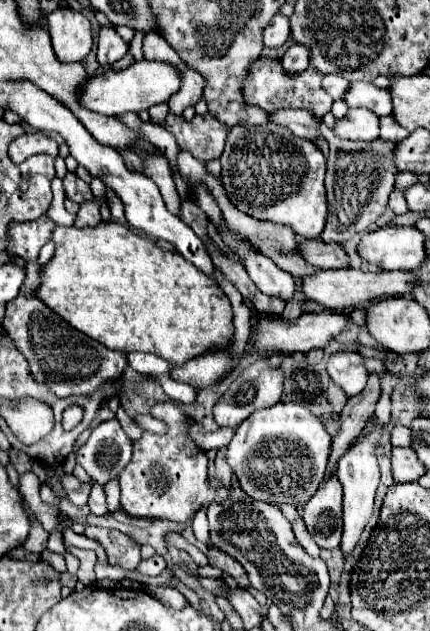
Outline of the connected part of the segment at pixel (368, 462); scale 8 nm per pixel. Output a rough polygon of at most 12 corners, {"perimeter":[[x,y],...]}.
{"perimeter":[[383,425],[339,459],[343,559],[353,555],[373,513]]}

